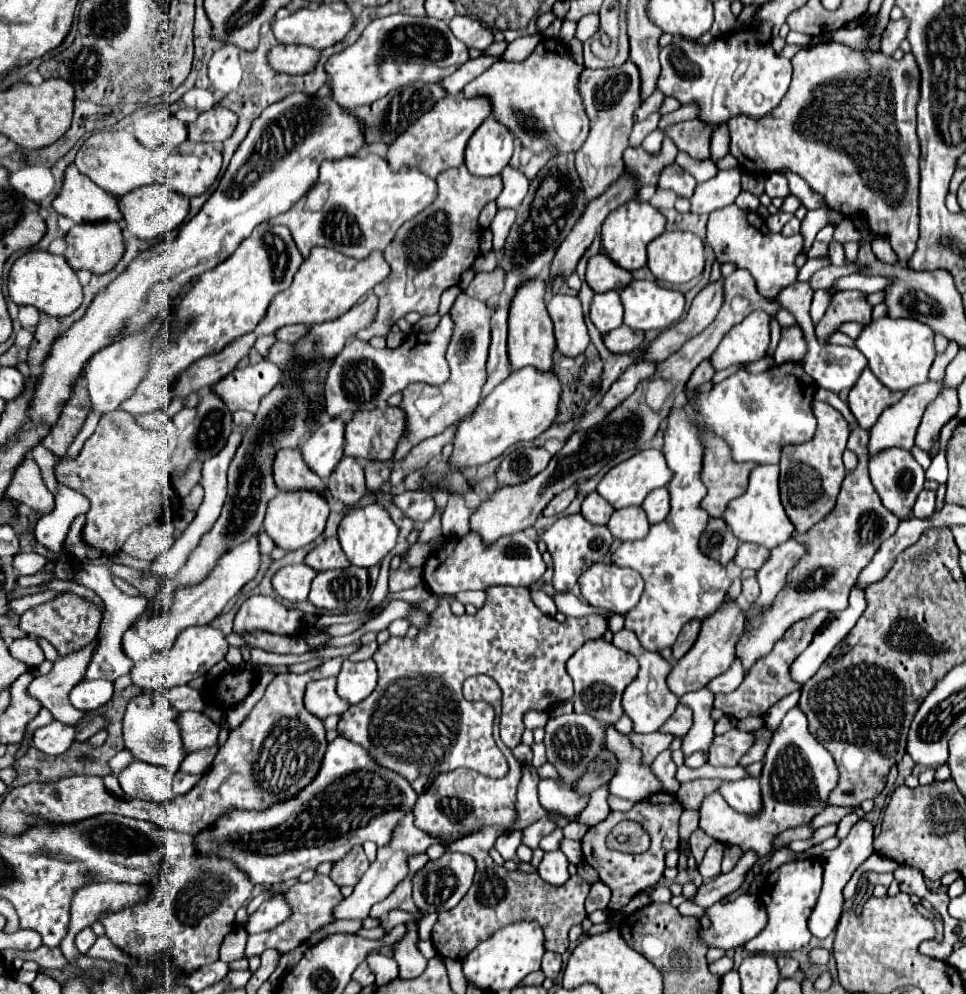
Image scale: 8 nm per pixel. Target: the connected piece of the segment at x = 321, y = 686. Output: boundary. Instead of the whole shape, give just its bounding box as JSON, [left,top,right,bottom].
[305,678,349,720]

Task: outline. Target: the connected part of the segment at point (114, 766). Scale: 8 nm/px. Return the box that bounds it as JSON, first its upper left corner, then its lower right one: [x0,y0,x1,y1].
[109,750,135,774]

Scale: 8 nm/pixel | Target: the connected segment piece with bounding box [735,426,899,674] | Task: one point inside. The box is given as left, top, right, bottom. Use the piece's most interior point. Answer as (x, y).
(841, 545)

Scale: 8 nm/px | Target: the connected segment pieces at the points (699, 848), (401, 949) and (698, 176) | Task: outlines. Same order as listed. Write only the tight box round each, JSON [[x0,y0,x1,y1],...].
[[691,828,713,862],[393,922,427,978],[675,152,717,182]]

